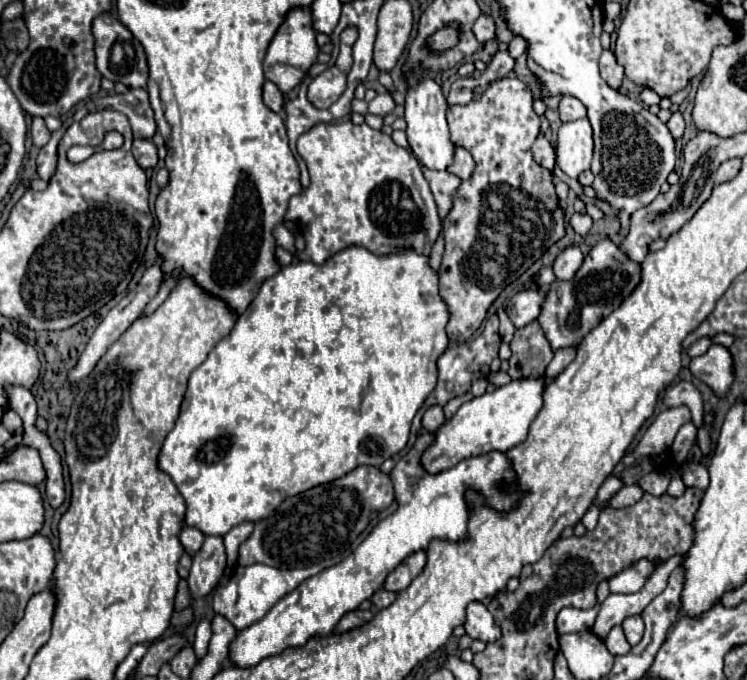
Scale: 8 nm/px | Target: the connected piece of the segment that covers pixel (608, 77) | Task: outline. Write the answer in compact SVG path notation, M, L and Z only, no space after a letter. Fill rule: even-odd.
M603 50L601 60L599 60L599 70L603 80L611 86L611 88L619 88L621 86L621 78L623 78L623 68L617 64L615 54L611 50Z

